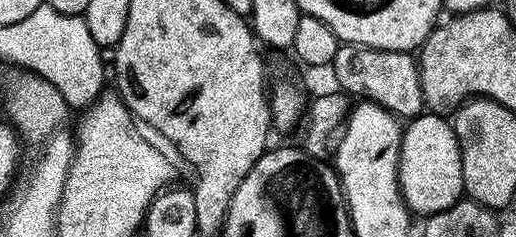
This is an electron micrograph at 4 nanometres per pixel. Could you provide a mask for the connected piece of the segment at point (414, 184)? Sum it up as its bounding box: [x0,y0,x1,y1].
[398,114,465,218]

